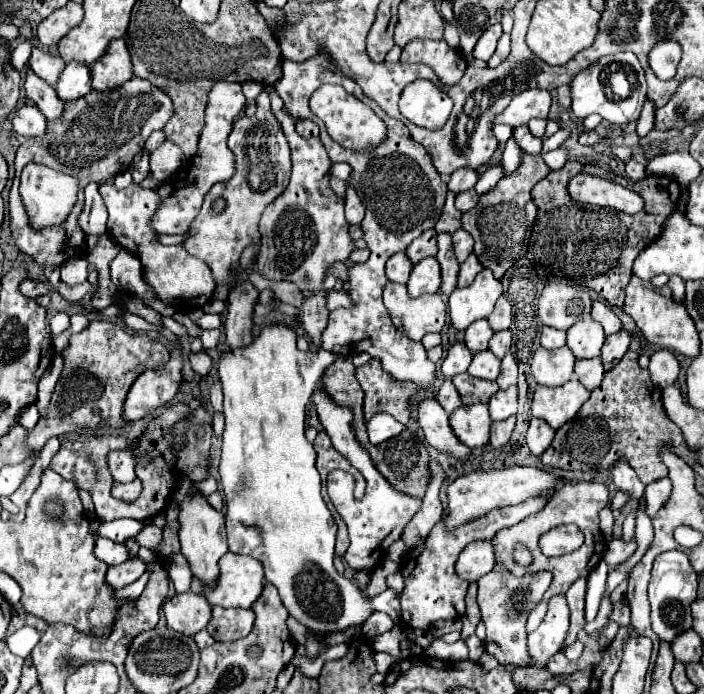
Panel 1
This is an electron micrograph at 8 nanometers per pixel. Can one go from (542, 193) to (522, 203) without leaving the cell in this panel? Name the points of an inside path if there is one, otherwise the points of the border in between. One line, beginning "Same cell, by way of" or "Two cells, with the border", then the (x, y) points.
Two cells, with the border (531, 236), (538, 213), (537, 206), (531, 197), (531, 191), (539, 181), (542, 181), (550, 173), (550, 170)

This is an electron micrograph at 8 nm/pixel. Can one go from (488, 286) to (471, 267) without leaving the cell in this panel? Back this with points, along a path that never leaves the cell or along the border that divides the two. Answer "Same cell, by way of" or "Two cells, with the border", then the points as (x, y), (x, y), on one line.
Two cells, with the border (458, 288), (465, 288), (469, 285), (472, 285), (474, 283), (475, 277), (484, 268)

